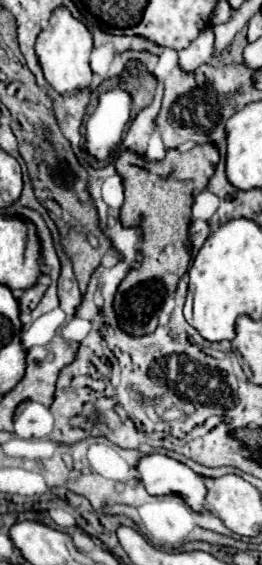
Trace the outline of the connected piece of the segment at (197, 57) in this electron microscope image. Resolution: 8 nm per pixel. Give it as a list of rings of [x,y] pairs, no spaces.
[[[208,25],[206,29],[200,31],[200,35],[178,53],[180,57],[180,67],[184,67],[184,71],[194,71],[196,67],[208,63],[212,59],[214,53],[214,31]]]

